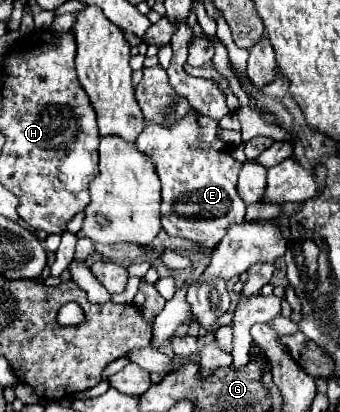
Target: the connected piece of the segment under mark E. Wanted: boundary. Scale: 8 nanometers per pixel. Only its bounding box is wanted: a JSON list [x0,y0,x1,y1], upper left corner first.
[135,111,245,253]

